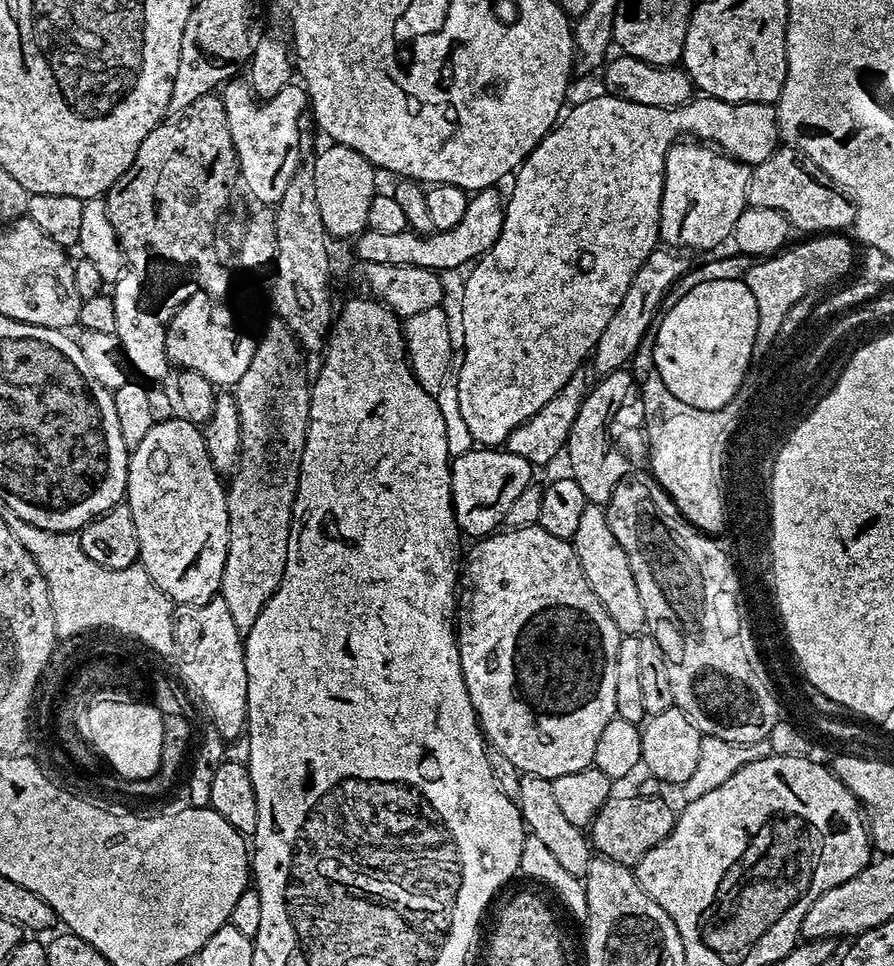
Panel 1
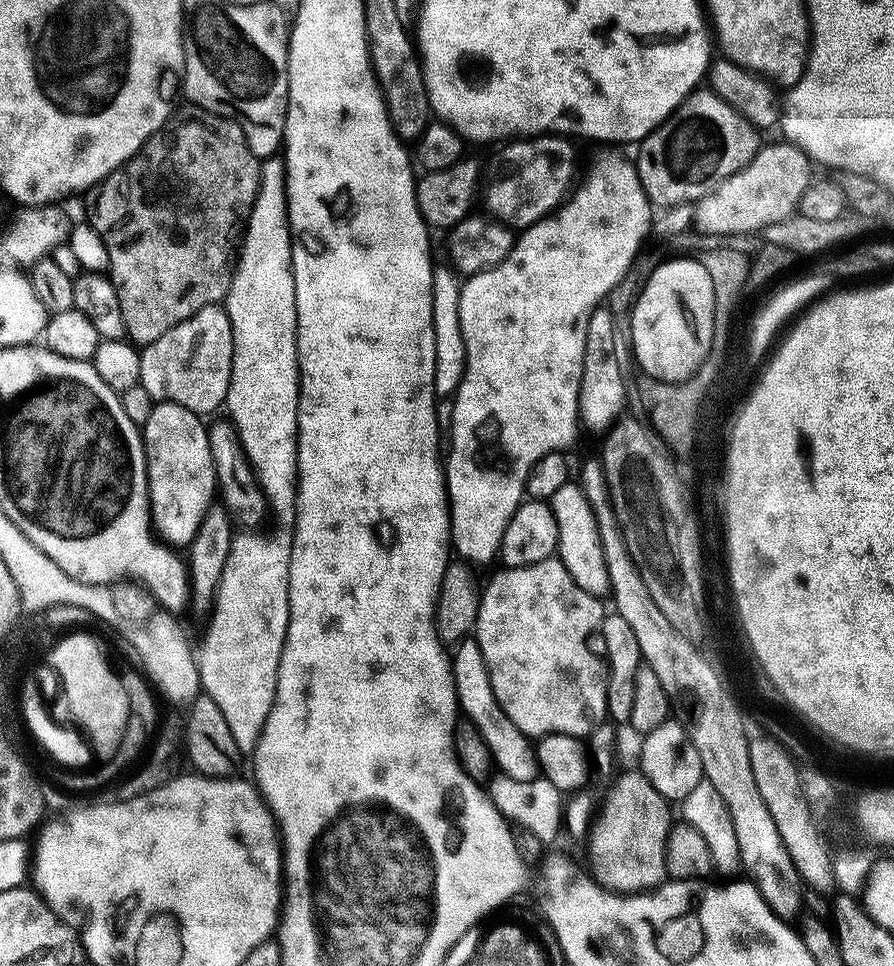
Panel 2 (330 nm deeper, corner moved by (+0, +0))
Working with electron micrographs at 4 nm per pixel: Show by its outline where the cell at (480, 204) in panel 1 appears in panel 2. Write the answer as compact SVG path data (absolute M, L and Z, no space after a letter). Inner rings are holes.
M559 134L516 138L503 145L508 161L484 188L484 208L491 219L506 228L523 230L553 213L569 195L572 180L572 148Z

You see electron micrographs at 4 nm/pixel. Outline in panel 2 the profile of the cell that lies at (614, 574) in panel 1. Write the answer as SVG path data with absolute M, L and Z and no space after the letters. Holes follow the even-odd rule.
M569 482L562 486L562 490L558 490L558 494L552 496L550 503L558 522L558 559L566 566L574 582L578 582L582 590L586 590L586 594L597 598L604 598L604 595L607 597L611 589L610 574L607 573L606 558L603 556L599 527L586 494L579 483Z

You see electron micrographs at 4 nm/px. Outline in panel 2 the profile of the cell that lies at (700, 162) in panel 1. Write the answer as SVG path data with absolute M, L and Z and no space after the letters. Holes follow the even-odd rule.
M711 90L700 91L693 91L672 111L672 115L666 117L649 136L639 141L640 153L634 156L636 173L653 205L691 205L701 200L706 194L715 192L723 180L743 170L762 147L762 141L756 137L759 136L758 129L742 114L738 114L738 110L722 102L722 98L718 98Z

